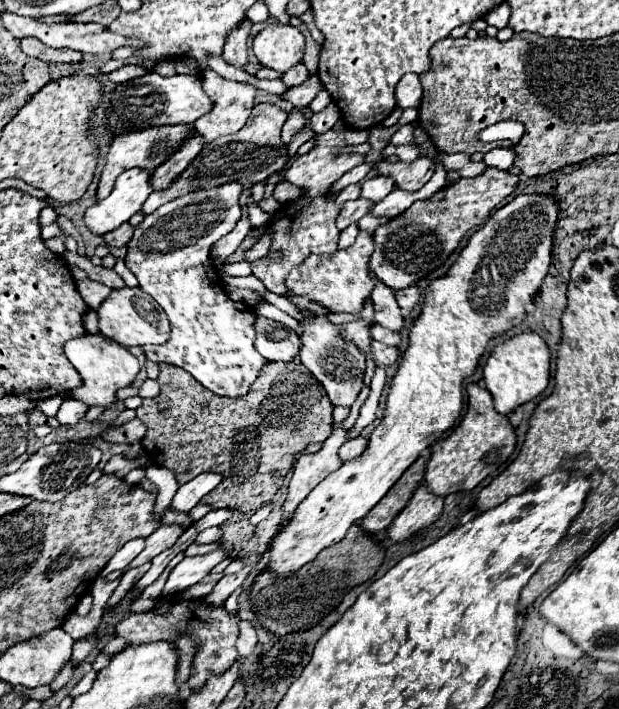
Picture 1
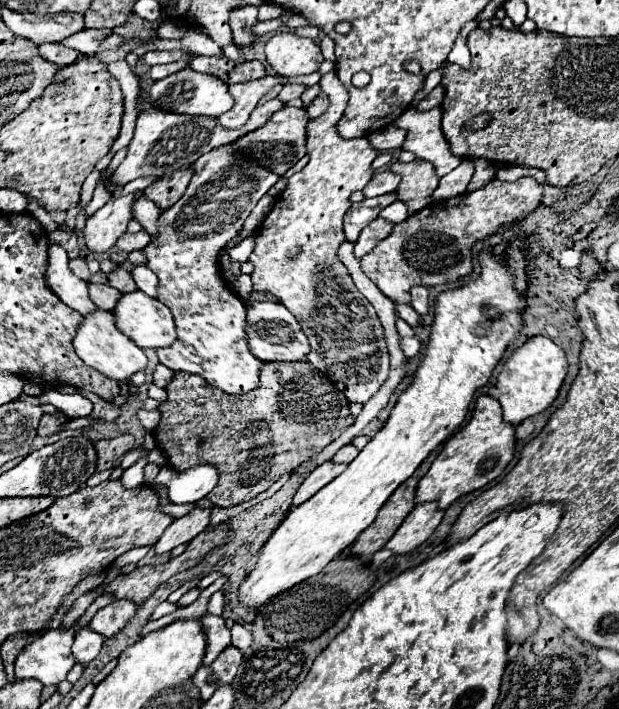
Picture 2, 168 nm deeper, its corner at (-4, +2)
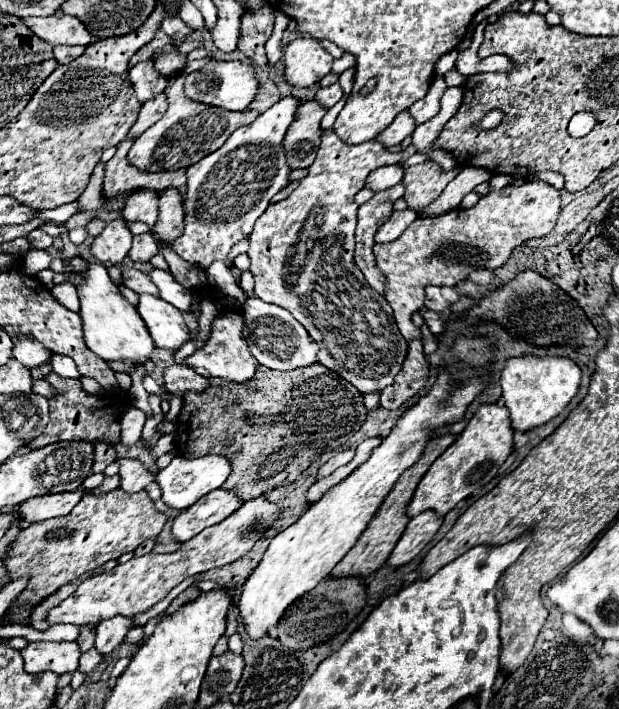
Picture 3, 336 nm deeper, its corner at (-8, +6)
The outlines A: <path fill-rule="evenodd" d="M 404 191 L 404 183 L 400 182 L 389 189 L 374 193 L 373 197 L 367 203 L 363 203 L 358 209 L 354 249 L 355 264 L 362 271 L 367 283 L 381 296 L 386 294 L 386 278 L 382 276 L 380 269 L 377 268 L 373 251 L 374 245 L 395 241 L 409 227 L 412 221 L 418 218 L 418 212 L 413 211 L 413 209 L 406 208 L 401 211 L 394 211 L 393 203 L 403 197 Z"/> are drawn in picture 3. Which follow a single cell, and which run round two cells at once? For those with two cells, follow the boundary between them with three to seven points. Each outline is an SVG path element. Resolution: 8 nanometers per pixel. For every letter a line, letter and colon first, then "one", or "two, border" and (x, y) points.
A: two, border (393, 209), (374, 234), (374, 241), (376, 243)

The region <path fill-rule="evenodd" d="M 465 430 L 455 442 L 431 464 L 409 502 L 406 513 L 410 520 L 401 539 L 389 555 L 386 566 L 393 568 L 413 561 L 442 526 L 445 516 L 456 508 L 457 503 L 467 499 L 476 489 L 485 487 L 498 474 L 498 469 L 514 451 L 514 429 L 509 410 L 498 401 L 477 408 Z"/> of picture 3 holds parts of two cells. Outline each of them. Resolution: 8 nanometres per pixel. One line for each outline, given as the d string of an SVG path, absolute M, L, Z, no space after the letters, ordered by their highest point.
M498 401L483 404L477 408L465 430L455 438L455 442L431 464L423 475L419 486L409 502L406 513L413 518L423 511L434 511L438 517L445 518L457 503L467 499L476 489L485 487L498 474L498 469L514 451L514 429L509 410Z
M427 510L410 518L401 539L389 555L386 566L393 568L408 565L413 561L442 526L444 518L438 517L434 511Z

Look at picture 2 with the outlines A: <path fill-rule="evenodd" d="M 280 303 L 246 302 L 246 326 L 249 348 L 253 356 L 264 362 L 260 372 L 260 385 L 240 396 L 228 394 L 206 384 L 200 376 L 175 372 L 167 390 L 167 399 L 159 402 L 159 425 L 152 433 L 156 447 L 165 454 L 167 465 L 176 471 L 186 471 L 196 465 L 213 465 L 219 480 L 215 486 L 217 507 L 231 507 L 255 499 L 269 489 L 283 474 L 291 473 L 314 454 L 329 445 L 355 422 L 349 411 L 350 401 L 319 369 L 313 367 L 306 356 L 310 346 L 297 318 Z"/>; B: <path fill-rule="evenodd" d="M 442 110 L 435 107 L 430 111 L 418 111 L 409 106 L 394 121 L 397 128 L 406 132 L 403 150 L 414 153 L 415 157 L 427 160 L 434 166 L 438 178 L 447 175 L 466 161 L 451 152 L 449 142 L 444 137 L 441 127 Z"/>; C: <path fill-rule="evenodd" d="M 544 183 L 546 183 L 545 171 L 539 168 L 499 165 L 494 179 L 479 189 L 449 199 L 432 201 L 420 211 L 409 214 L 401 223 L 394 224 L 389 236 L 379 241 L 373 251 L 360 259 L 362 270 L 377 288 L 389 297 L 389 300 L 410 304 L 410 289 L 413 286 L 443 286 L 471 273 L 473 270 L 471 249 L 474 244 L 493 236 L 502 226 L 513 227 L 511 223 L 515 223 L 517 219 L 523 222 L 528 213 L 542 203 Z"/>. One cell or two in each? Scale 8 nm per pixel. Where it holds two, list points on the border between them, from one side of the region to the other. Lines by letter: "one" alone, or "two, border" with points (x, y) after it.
A: two, border (305, 360), (284, 361), (264, 362)
B: one
C: two, border (494, 178), (498, 177), (511, 181), (518, 177), (529, 175), (542, 184)

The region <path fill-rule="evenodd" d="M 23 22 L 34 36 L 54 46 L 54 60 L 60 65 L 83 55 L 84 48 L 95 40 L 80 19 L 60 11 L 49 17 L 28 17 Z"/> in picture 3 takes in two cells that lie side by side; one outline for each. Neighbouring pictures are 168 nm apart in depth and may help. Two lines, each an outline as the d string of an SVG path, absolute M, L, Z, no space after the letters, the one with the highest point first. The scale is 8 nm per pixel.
M60 11L49 17L28 17L23 22L33 31L34 36L52 46L86 47L95 40L80 19Z
M56 45L53 48L54 60L57 64L66 65L83 55L84 48L84 46Z

